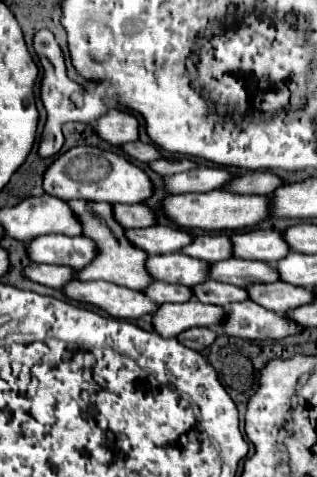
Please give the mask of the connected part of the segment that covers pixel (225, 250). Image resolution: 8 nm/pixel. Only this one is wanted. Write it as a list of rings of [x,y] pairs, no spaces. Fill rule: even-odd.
[[[197,233],[193,237],[193,243],[189,247],[181,249],[183,255],[189,255],[193,259],[203,259],[209,263],[223,261],[231,257],[231,241],[227,235],[207,235],[207,233]],[[209,255],[209,257],[203,257]]]

